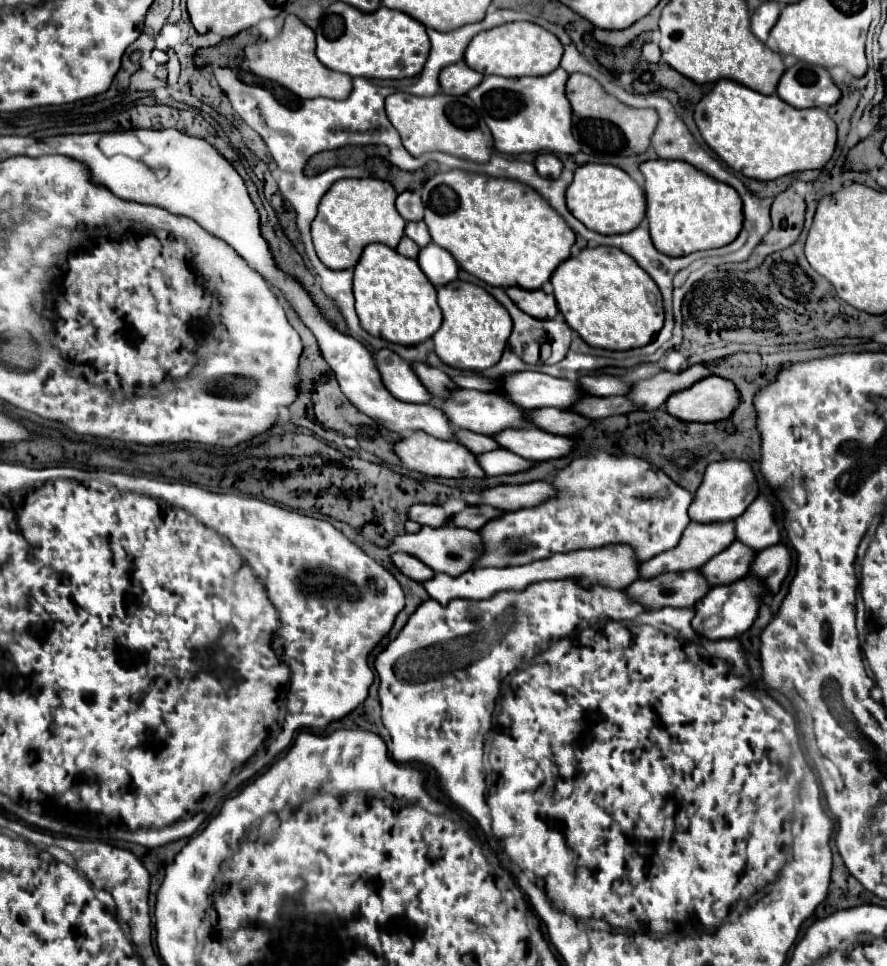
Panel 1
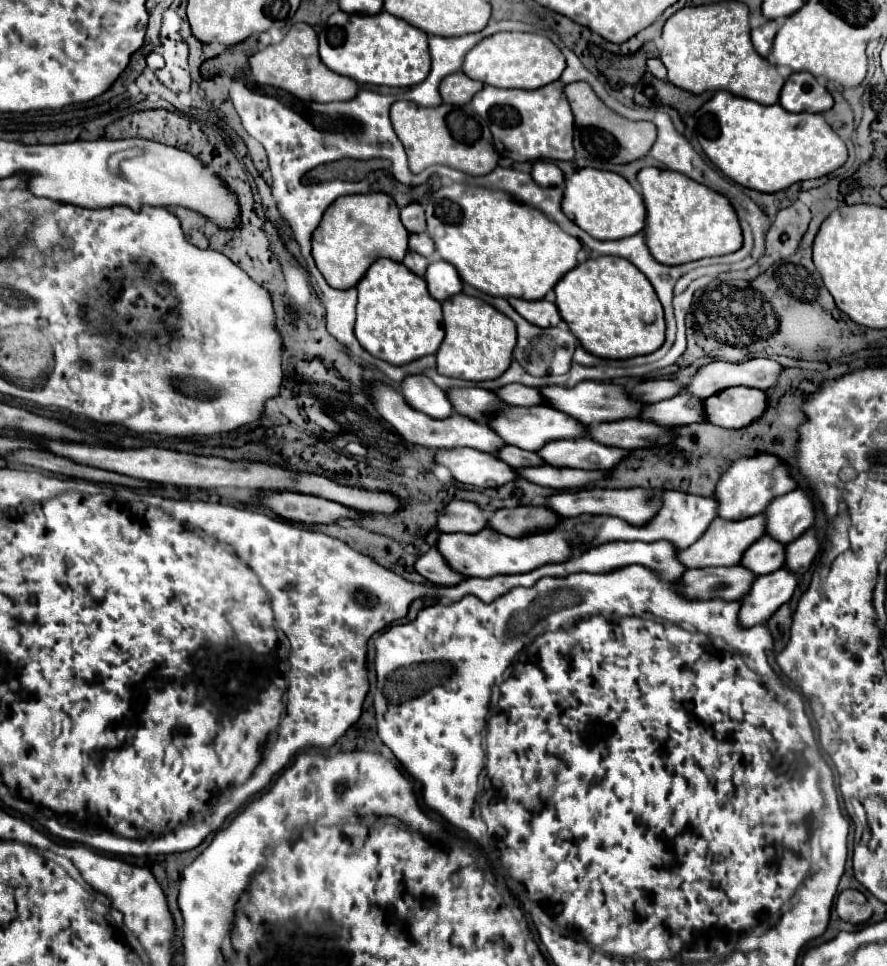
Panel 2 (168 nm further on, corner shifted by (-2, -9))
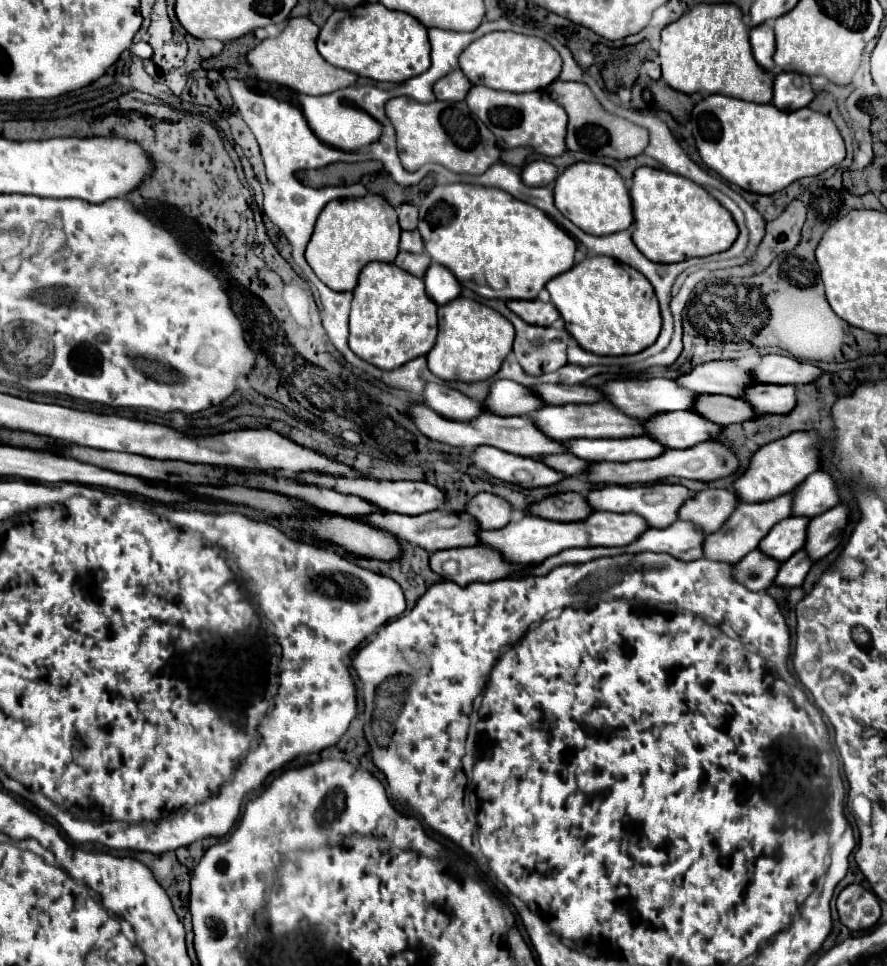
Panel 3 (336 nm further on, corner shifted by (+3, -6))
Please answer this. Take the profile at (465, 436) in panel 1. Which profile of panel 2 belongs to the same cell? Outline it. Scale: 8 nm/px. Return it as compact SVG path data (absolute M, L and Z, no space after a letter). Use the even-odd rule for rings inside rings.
M503 445L497 451L493 451L493 455L501 461L505 461L511 467L533 467L533 465L543 465L543 461L537 457L537 453L531 451L521 451L517 447L511 445Z

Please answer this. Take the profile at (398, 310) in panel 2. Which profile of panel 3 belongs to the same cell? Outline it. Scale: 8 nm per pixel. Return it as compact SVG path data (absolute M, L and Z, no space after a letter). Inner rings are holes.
M372 262L360 272L352 298L348 338L356 356L376 368L394 370L418 356L426 356L436 342L436 332L436 304L428 298L420 278L386 262Z

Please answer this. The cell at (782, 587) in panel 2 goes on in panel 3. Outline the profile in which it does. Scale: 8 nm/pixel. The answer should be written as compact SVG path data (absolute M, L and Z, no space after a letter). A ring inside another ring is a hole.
M798 550L794 556L790 556L780 566L780 576L776 576L776 584L784 584L788 588L802 586L806 574L812 568L812 560L808 558L806 550Z

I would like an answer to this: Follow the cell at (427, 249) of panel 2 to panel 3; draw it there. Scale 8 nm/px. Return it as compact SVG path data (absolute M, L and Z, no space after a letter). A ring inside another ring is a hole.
M418 230L402 232L400 250L406 250L406 252L424 252L424 242L422 242L420 232L418 232Z

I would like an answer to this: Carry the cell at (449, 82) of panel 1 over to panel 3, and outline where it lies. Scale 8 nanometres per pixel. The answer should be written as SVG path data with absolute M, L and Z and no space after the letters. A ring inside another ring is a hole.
M454 70L454 72L450 72L444 78L440 78L434 84L434 94L436 94L438 100L444 100L444 102L462 102L470 88L472 88L472 84L464 76L464 72Z

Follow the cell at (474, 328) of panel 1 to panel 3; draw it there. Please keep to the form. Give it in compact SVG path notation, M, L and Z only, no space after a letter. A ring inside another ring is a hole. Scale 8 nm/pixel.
M468 298L438 308L438 340L428 352L428 368L446 382L480 382L492 378L512 350L514 328L496 310Z

